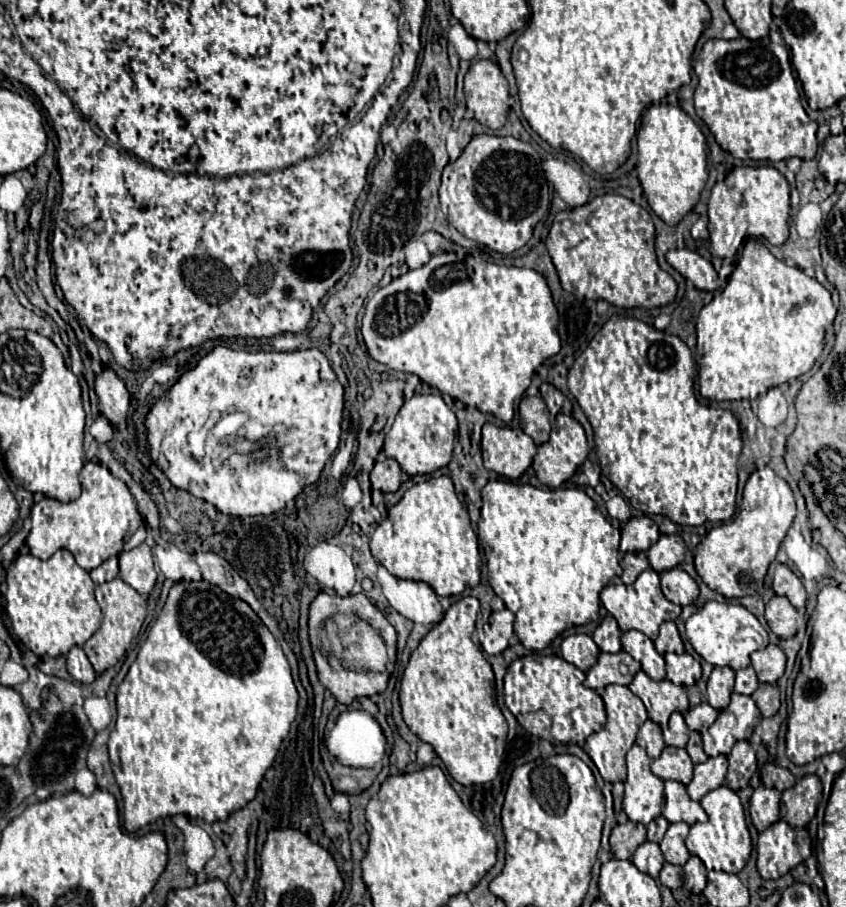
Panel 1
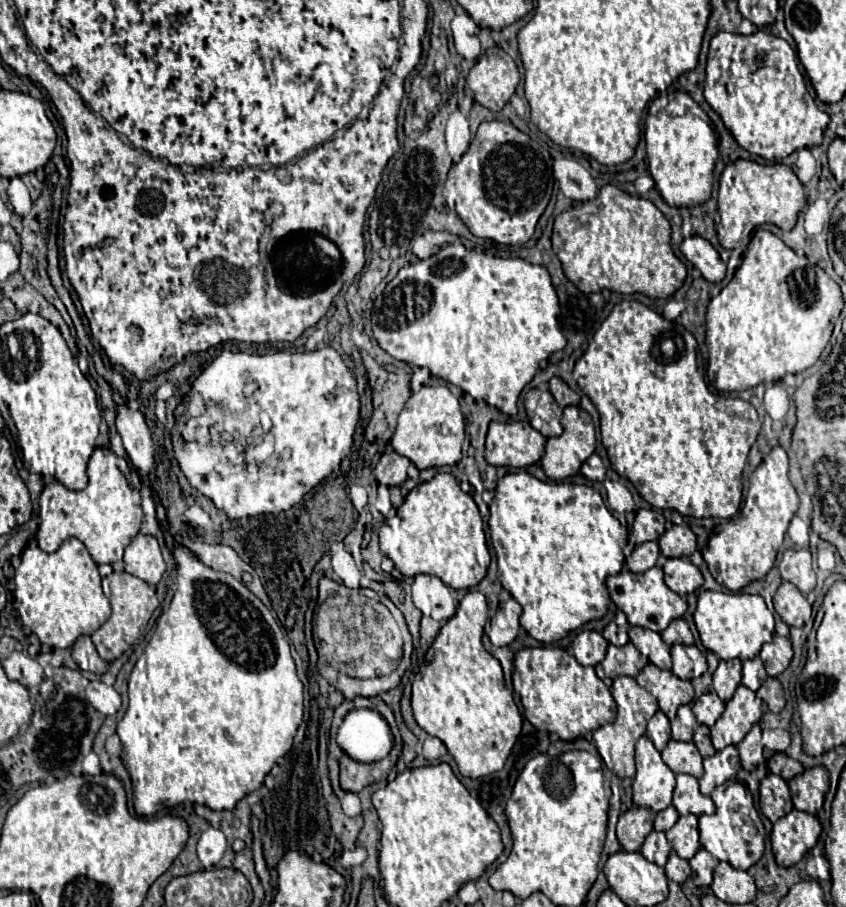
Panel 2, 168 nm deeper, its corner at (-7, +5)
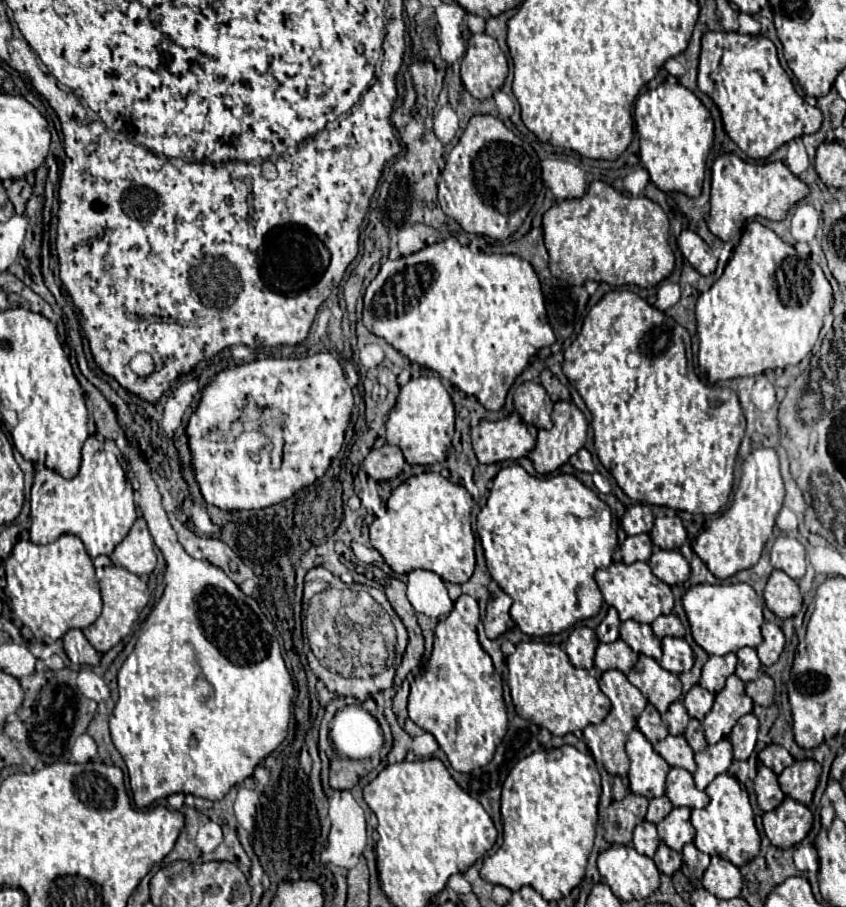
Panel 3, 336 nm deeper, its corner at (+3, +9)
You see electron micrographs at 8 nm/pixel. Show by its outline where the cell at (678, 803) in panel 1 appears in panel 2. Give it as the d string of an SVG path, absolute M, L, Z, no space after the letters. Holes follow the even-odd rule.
M678 774L676 776L676 788L674 788L674 808L678 814L714 814L716 806L710 796L704 796L698 790L698 780L690 774Z

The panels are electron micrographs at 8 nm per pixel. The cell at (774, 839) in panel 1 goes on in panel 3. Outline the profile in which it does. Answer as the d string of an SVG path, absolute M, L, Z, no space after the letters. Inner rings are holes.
M784 798L784 802L780 804L780 810L788 812L788 818L780 818L778 810L766 812L764 818L764 832L770 838L770 842L778 848L792 848L794 844L802 842L806 838L806 834L812 828L812 812L792 800L792 798Z

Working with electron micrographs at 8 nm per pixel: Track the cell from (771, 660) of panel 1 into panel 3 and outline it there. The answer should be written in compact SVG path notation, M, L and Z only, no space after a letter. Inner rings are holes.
M764 622L762 624L762 644L756 648L758 650L758 658L764 666L772 666L778 656L784 650L784 634L782 628L776 622Z

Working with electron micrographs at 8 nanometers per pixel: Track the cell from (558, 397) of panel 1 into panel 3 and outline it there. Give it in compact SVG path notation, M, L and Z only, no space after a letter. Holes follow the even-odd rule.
M544 370L540 374L540 384L546 388L548 396L552 398L552 402L558 402L558 400L570 400L570 392L568 388L550 372L550 370Z

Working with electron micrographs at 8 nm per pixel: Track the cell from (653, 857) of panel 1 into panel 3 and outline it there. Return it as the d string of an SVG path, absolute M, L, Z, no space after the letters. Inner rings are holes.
M640 822L636 828L634 828L634 840L632 840L634 848L644 854L644 856L654 856L654 852L658 850L660 846L660 838L658 838L658 832L656 832L656 826L652 822Z

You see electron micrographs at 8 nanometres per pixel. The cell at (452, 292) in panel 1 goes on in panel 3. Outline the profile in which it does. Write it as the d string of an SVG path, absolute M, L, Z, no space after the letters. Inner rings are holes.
M446 238L398 260L386 260L366 288L364 326L392 344L410 362L436 370L464 394L476 396L486 410L500 410L510 386L528 366L530 356L554 342L532 264L512 254L474 254L456 238Z

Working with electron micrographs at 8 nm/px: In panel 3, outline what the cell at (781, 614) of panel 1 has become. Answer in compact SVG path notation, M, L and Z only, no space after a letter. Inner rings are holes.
M774 570L768 578L768 584L764 588L764 600L766 606L780 618L792 618L802 608L802 596L798 590L798 582L792 580L782 570Z

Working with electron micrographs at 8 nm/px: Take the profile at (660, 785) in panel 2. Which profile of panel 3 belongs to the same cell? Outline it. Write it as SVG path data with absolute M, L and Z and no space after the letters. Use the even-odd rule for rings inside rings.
M634 728L626 742L626 752L630 756L630 790L646 798L664 796L666 774L670 770L668 762L652 748L646 736Z

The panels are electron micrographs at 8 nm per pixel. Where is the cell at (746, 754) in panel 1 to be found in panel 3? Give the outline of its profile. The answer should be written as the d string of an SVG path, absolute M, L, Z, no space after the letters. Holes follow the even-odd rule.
M754 714L742 716L736 726L732 728L728 740L734 746L734 758L736 760L748 760L756 746L756 734L758 734L758 718Z

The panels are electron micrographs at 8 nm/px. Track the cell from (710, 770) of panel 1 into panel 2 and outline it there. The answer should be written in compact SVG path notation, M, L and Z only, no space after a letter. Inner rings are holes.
M726 746L710 758L704 758L704 776L700 778L700 792L710 794L716 786L734 778L740 768L736 746Z

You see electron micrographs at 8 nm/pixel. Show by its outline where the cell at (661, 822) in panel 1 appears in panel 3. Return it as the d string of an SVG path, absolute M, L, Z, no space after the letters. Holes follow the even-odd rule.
M666 796L652 798L650 800L650 806L648 806L648 812L646 812L646 820L658 824L670 810L672 810L672 802Z

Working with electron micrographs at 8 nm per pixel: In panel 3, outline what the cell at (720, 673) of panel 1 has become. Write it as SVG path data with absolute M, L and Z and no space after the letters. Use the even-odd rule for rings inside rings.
M726 654L726 656L710 656L710 660L702 668L702 678L700 686L710 690L712 694L718 694L724 688L724 682L730 674L736 670L736 654Z

